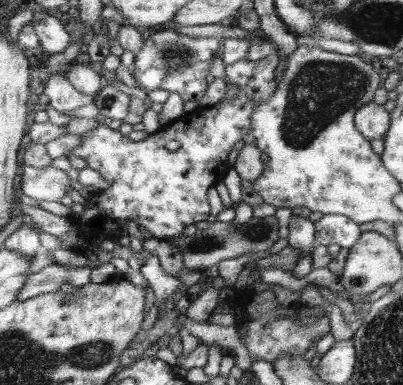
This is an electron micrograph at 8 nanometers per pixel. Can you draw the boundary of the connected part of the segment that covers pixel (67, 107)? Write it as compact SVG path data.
M54 73L48 77L44 85L44 95L48 96L48 104L64 114L94 102L95 95L84 95L77 91L63 73Z

